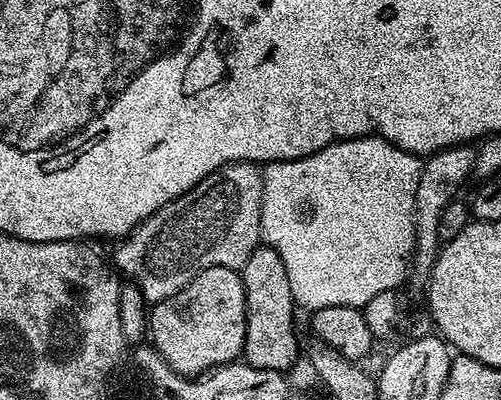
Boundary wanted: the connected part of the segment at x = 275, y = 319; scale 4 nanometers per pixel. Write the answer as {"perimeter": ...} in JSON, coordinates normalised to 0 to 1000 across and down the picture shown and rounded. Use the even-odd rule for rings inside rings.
{"perimeter":[[[519,610],[503,630],[503,640],[495,640],[479,683],[491,753],[491,848],[483,873],[487,900],[503,920],[557,930],[577,928],[577,915],[595,895],[595,835],[587,828],[591,768],[583,720],[575,720],[575,680],[567,680],[567,650],[559,650],[559,640],[551,640],[551,630],[541,615]]]}

